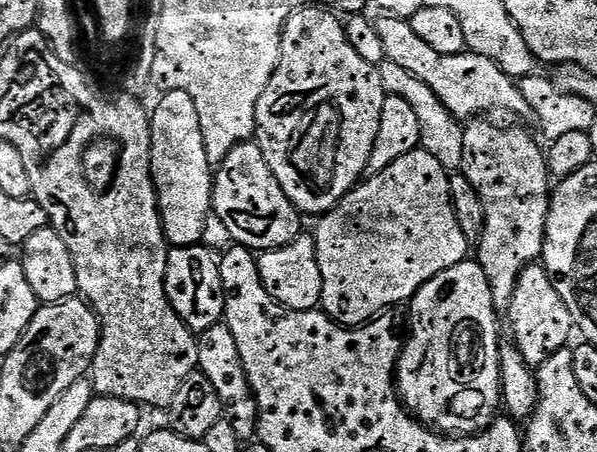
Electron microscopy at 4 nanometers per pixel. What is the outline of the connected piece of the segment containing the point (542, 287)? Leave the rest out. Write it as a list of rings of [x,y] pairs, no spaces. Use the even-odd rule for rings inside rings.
[[[540,263],[529,264],[519,274],[513,296],[507,301],[509,324],[513,327],[512,343],[518,356],[530,366],[544,366],[566,347],[569,335],[574,335],[575,325],[567,302],[553,285],[553,277]]]

